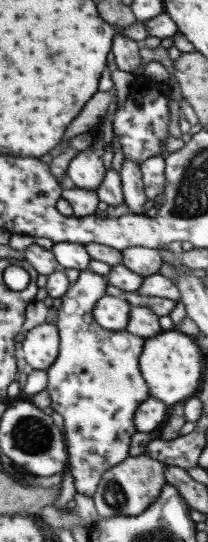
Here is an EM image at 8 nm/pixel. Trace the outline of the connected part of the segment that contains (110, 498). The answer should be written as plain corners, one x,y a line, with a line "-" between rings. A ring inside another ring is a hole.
146,454
141,456
129,456
121,463
104,472
93,500
100,517
110,516
136,516
145,511
161,493
167,484
164,477
164,469
168,464
153,460

